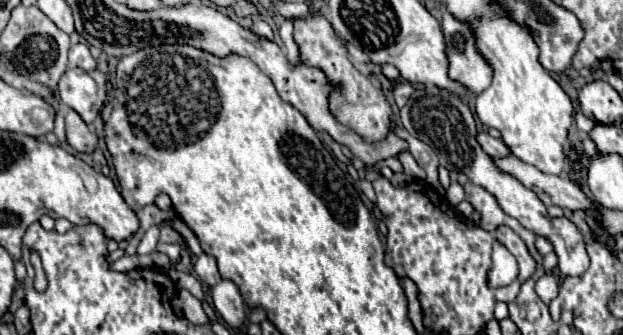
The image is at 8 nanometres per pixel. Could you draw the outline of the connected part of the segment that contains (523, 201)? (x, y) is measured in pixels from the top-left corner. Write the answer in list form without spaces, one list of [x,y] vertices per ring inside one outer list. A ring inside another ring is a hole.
[[[415,86],[415,92],[407,100],[407,104],[401,108],[399,116],[401,116],[403,128],[411,136],[433,146],[433,150],[439,158],[439,164],[443,168],[447,168],[449,172],[451,170],[463,172],[473,184],[477,184],[477,186],[485,188],[489,194],[493,194],[497,198],[499,206],[503,208],[503,212],[517,218],[531,232],[549,238],[559,256],[561,274],[581,276],[581,272],[585,272],[589,268],[589,256],[587,256],[585,242],[583,242],[577,226],[573,222],[569,222],[567,218],[549,218],[545,204],[541,204],[541,200],[537,198],[535,192],[529,192],[529,188],[525,188],[515,176],[509,176],[507,172],[501,172],[495,166],[493,158],[487,156],[477,142],[477,126],[475,126],[473,112],[455,92],[449,92],[449,90],[443,90],[437,86]]]

